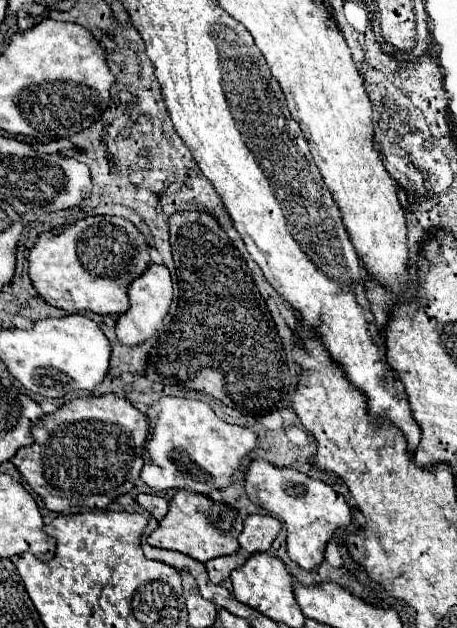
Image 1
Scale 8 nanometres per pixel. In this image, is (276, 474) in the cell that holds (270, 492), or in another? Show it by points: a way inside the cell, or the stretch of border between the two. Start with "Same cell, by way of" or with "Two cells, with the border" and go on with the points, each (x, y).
Same cell, by way of (272, 483)

